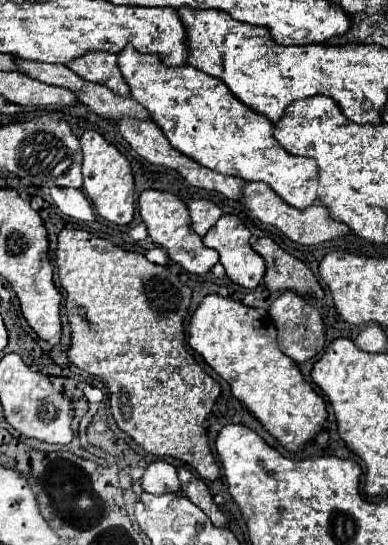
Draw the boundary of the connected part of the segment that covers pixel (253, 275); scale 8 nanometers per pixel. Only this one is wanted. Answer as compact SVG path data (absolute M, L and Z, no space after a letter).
M223 214L215 226L209 228L209 232L203 238L203 244L209 248L215 248L221 256L221 264L225 266L225 274L243 288L255 288L263 274L265 274L265 260L251 248L249 244L251 232L245 228L245 224L235 214Z

